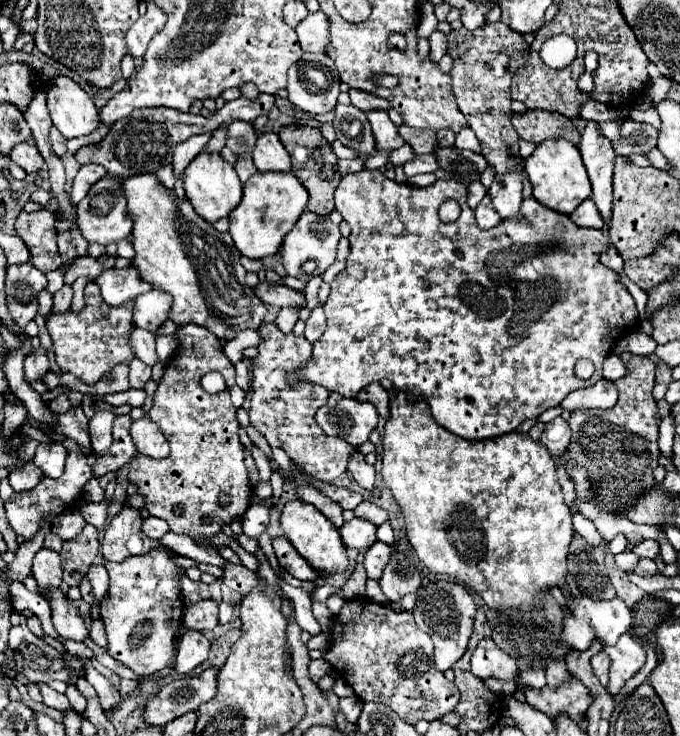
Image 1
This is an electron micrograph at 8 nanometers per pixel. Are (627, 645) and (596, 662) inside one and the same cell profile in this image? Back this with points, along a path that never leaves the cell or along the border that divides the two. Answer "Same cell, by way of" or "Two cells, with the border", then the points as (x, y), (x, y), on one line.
Two cells, with the border (602, 650), (610, 657), (610, 679), (607, 688)

